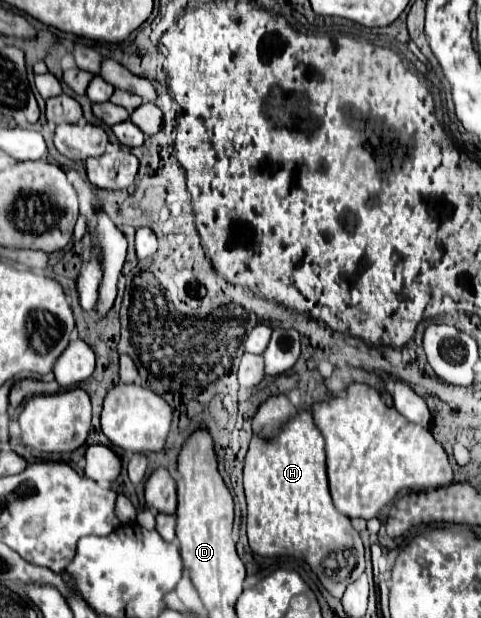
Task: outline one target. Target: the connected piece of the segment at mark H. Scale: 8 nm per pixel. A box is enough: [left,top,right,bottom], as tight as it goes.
[243,411,365,599]

